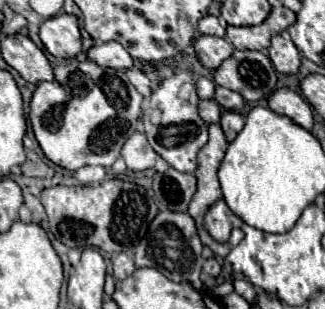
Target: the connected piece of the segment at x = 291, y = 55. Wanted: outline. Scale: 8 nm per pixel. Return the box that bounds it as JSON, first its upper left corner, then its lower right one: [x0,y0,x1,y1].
[269,34,301,74]

